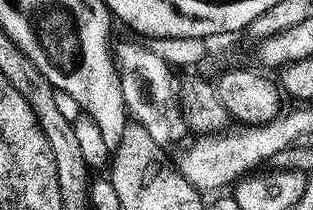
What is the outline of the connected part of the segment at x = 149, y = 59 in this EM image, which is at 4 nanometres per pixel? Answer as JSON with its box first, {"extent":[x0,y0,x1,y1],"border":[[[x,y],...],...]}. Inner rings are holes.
{"extent":[117,44,189,147],"border":[[[146,44],[123,45],[117,49],[117,64],[123,101],[128,114],[138,124],[150,129],[153,139],[164,147],[184,139],[189,133],[187,122],[182,115],[179,80],[173,75],[174,68],[162,57],[147,49]],[[155,85],[159,85],[159,98],[155,101]]]}

